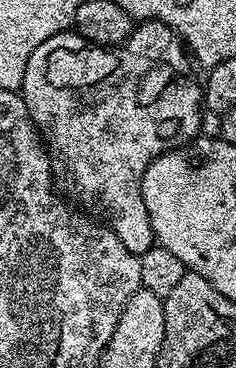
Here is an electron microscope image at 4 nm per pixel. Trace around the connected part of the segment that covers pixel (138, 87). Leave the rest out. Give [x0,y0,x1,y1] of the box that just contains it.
[19,20,203,256]

